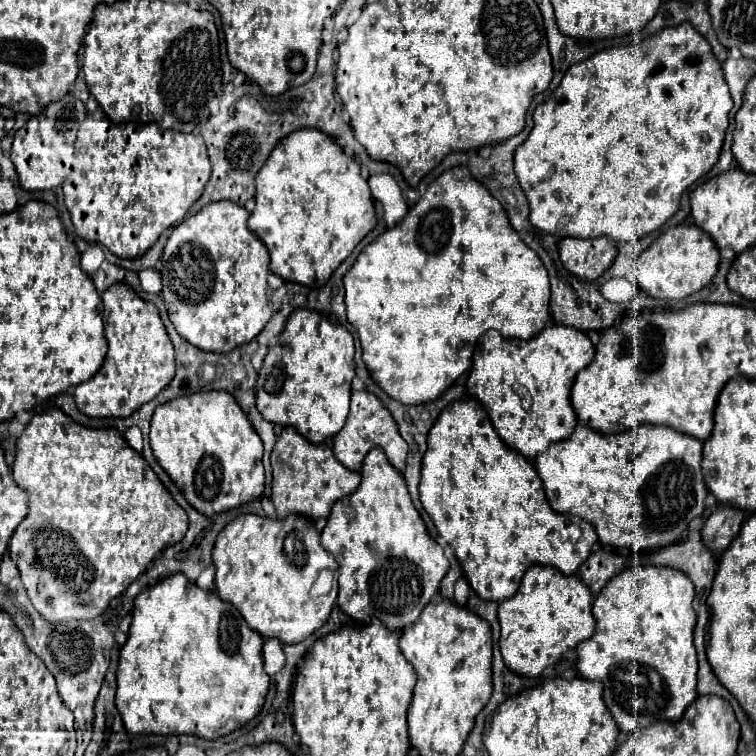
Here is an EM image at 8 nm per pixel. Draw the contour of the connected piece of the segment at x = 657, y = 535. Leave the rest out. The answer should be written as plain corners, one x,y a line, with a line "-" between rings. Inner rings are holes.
576,425
568,441
548,445
548,449
536,457
534,465
544,483
546,499
556,513
576,515
592,523
604,545
644,551
678,543
684,539
688,523
704,511
708,491
704,489
700,461
702,441
670,427
638,425
636,429
618,435
604,435
594,429
586,429
586,425

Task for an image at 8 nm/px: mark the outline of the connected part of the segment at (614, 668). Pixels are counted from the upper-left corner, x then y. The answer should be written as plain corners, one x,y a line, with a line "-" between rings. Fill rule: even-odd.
640,567
628,569
612,577
592,603
596,631
592,637
580,641
578,671
584,679
600,681
604,685
604,703
624,733
640,731
658,721
680,721
688,705
698,697
696,693
696,649
692,643
696,613
692,609
694,589
688,577
678,569
668,567

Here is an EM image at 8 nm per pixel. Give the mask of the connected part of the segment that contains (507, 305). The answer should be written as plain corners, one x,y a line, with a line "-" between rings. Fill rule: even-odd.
464,165
452,167
452,169
444,171
438,179
434,179
430,183
430,187
426,189
426,193
422,195
422,199
406,213
402,223
384,231
376,241
372,241
370,245
366,245
362,249
362,253
358,255
352,269
344,275
344,287
346,287
346,319
358,333
362,353
364,353
362,357
370,371
370,377
380,385
380,389
386,395
400,401
402,405
418,405
418,403
430,403
430,401
438,399
462,373
466,373
472,367
474,345
484,331
498,329
508,339
524,339
526,341
526,339
536,337
550,321
550,311
548,311
550,281
548,281
548,273
546,273
542,261
530,247
526,247
520,241
516,231
510,227
508,215
504,213
504,207
500,205
500,201
496,201
496,197
492,197
492,193
488,193
488,189
484,189
484,185
480,185
468,173
468,169

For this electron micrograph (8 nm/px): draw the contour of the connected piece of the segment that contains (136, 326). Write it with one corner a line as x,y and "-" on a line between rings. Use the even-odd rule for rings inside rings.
116,283
108,287
102,295
102,305
104,305
104,333
108,341
108,353
102,369
90,381
84,381
74,389
74,401
76,407
88,417
130,417
136,409
152,401
164,387
170,385
174,377
174,347
160,321
156,305
142,301
130,285

